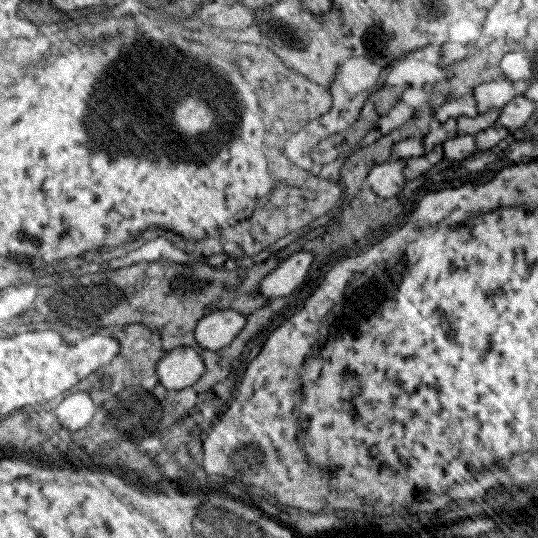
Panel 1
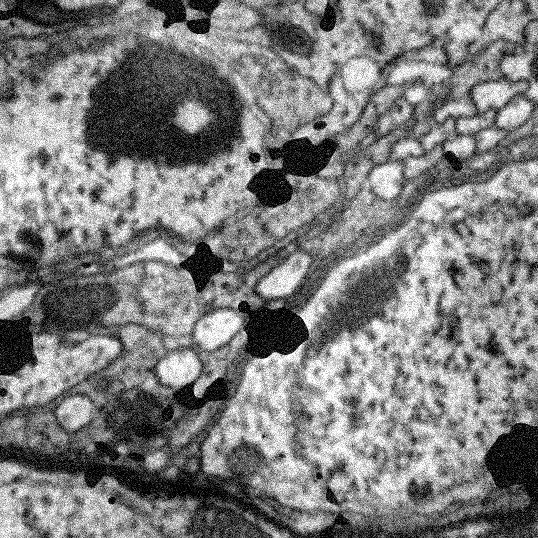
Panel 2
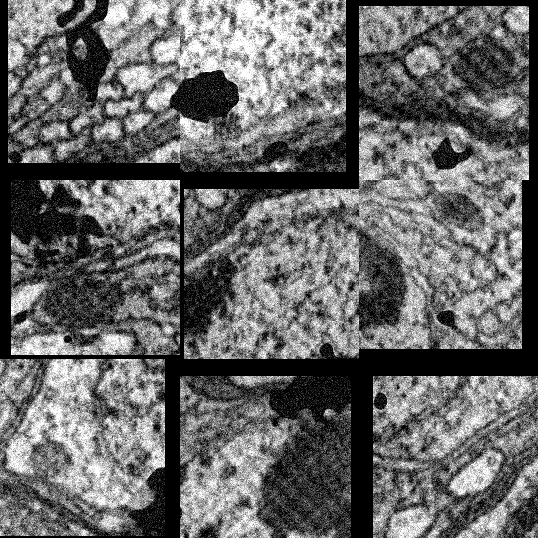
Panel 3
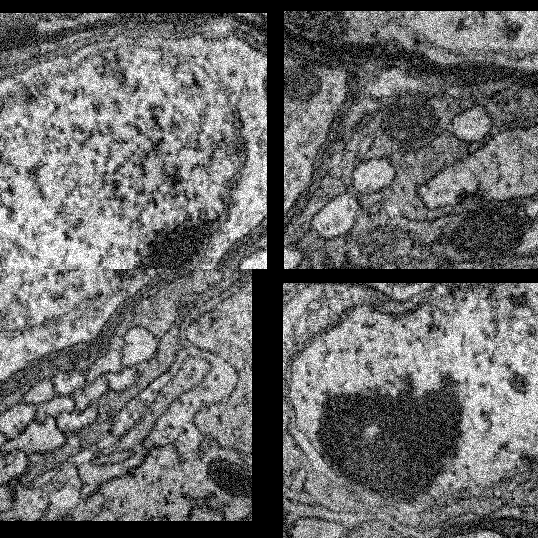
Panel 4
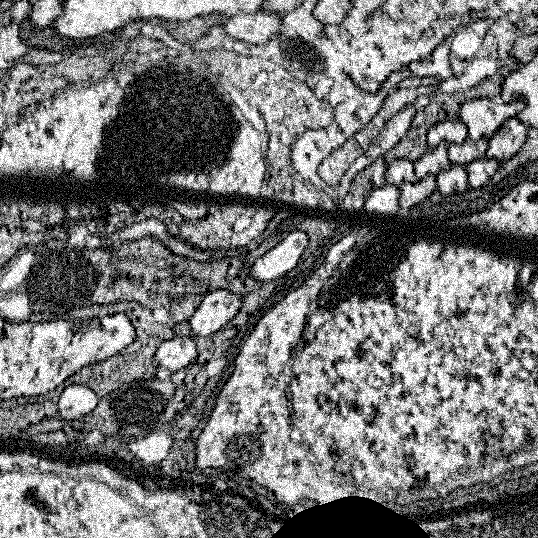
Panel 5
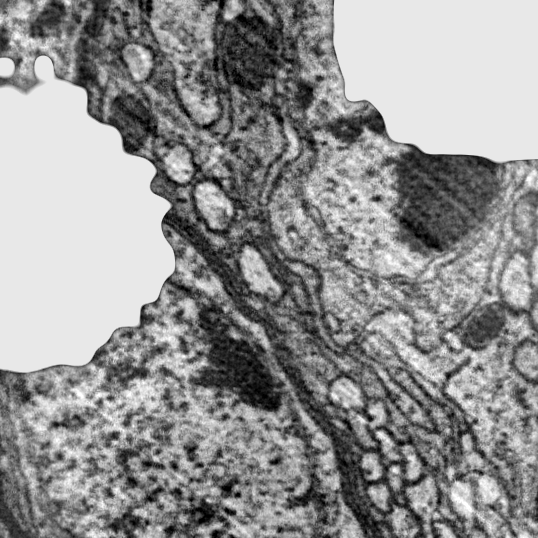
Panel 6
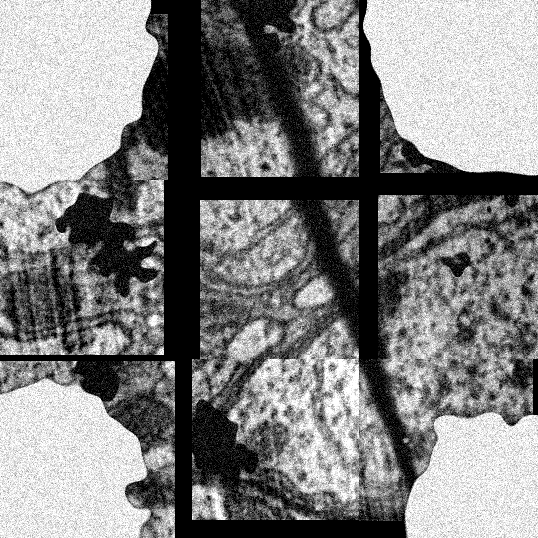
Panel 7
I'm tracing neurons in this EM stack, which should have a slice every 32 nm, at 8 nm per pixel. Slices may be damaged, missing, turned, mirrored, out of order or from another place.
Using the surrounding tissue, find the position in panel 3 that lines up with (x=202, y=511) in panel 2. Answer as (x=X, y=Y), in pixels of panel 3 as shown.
(x=8, y=508)

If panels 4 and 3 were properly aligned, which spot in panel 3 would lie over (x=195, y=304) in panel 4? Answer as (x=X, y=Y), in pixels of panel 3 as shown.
(x=521, y=417)

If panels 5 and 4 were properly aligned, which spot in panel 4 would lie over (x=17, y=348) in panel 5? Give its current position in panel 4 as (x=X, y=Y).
(x=533, y=171)

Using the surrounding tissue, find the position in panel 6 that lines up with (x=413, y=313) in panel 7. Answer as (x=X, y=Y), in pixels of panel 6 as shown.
(x=238, y=414)

